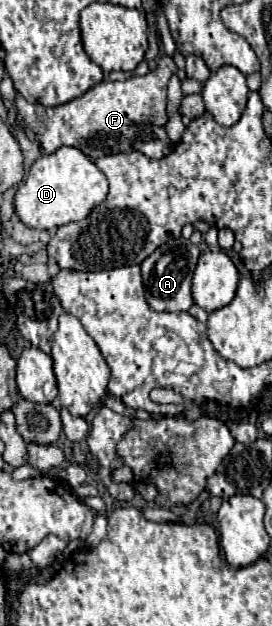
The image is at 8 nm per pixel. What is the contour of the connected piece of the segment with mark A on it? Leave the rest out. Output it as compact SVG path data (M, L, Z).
M179 238L173 242L167 242L165 246L159 246L151 256L147 256L141 264L143 282L145 282L145 294L147 302L157 312L185 312L191 308L191 278L195 272L199 260L199 248L191 244L187 238Z

